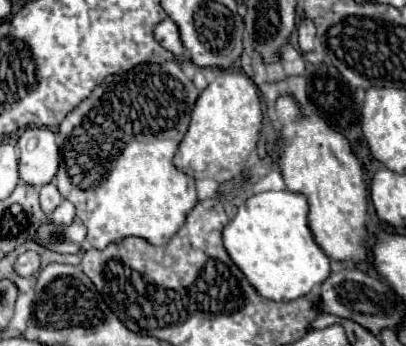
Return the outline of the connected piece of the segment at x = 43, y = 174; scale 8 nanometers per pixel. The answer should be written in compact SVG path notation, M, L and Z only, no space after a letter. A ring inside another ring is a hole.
M31 127L19 137L19 149L19 177L33 187L51 183L59 167L55 133L47 127Z

